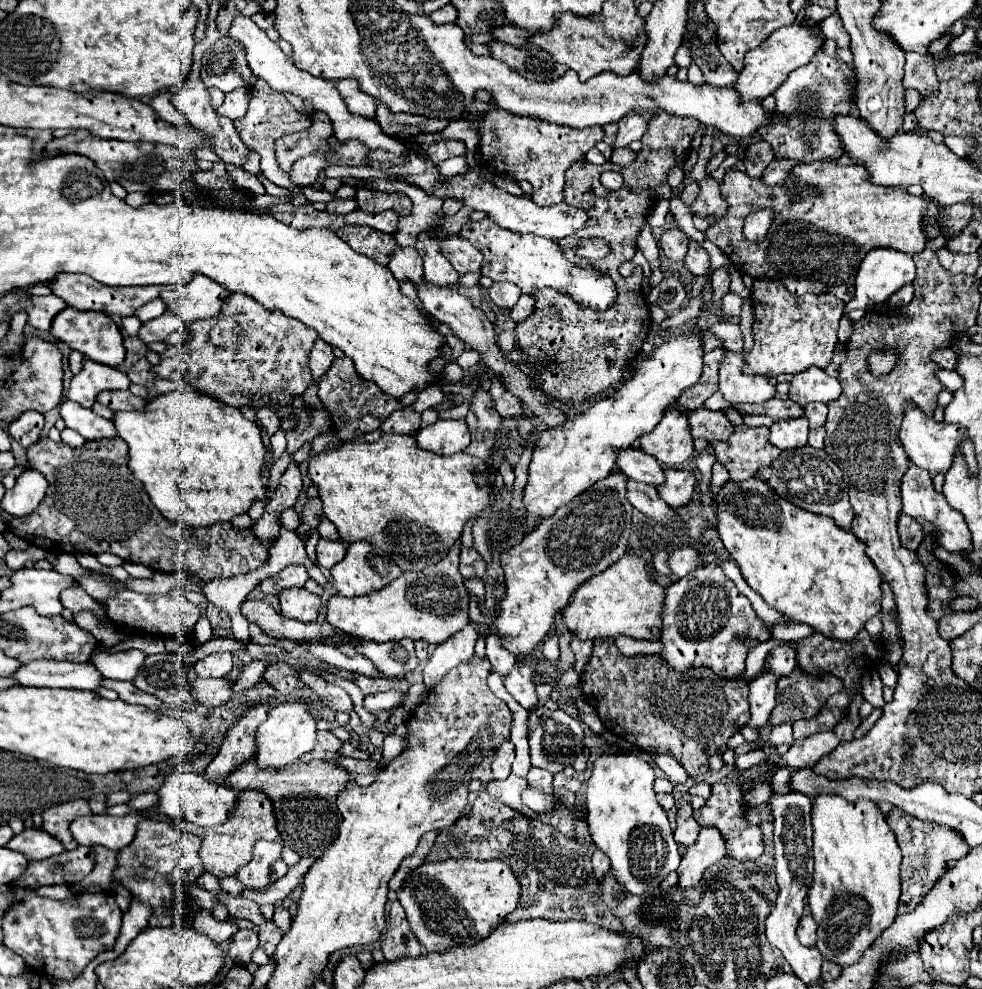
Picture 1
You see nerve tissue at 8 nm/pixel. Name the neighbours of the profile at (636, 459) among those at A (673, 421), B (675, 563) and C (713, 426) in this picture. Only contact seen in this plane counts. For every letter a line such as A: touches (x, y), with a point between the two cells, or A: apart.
A: touches (653, 457)
B: apart
C: apart

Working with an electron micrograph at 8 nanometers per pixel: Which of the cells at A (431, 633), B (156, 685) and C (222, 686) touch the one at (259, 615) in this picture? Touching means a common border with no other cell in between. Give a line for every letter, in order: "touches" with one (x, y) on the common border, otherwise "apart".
A: touches (331, 625)
B: apart
C: apart

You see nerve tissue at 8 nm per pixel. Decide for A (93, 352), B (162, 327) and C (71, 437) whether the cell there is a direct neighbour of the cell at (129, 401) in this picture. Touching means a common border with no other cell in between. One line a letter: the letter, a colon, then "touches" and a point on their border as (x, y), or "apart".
A: apart
B: apart
C: apart

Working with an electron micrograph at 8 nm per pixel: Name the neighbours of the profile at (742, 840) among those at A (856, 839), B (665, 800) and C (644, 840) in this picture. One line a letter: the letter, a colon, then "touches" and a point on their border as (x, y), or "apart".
A: apart
B: apart
C: apart

